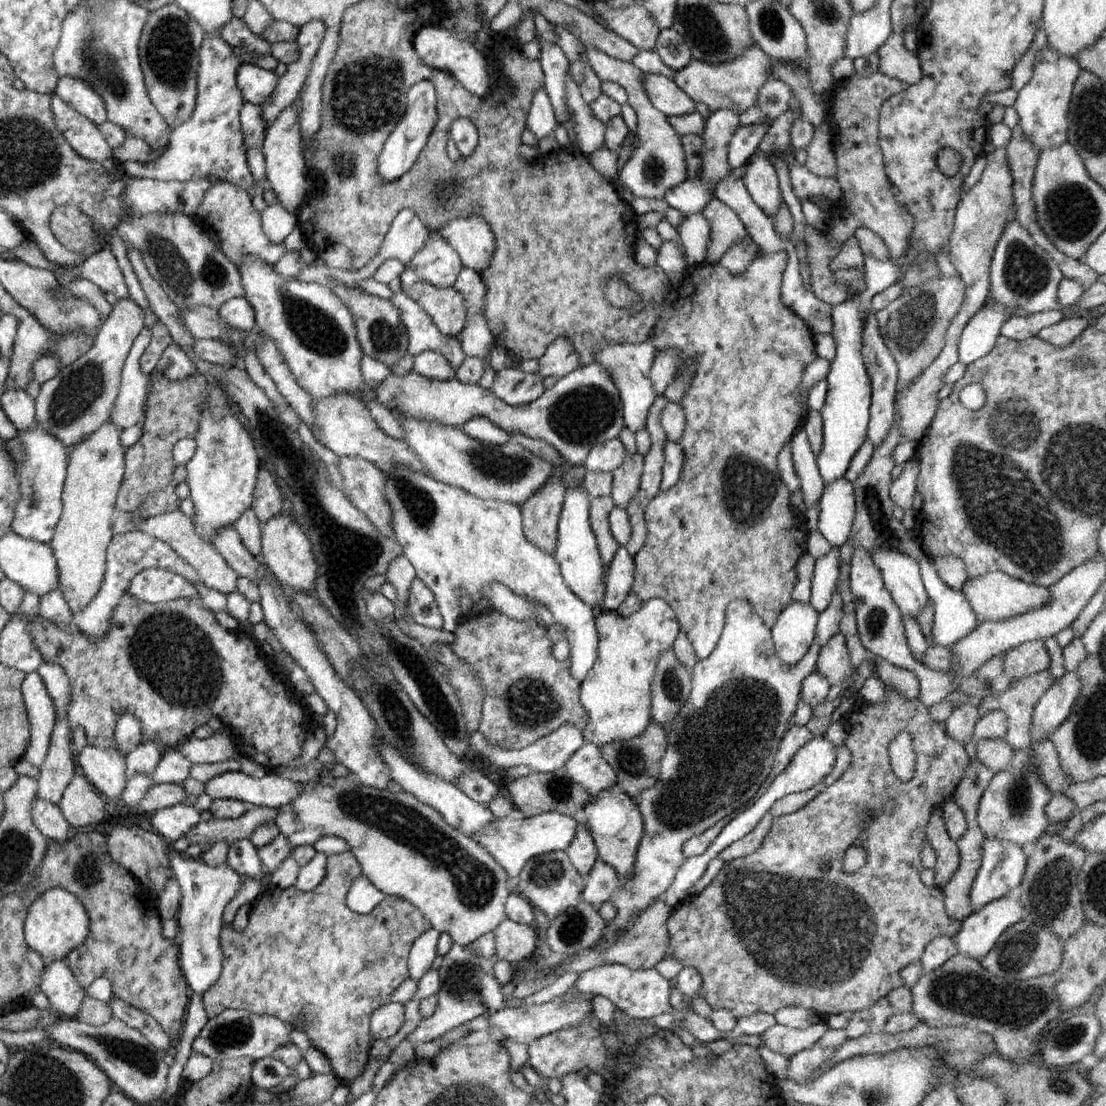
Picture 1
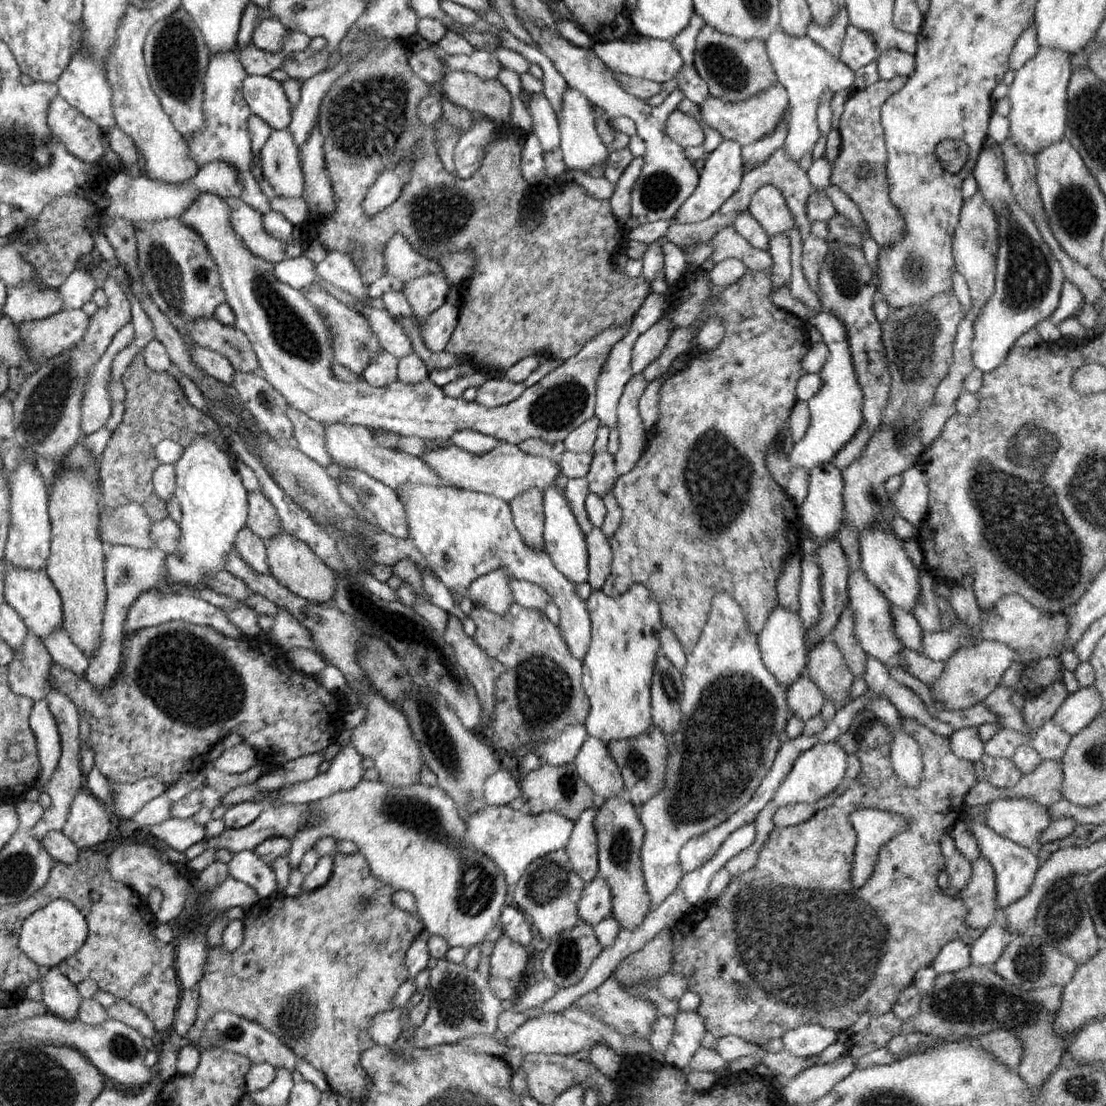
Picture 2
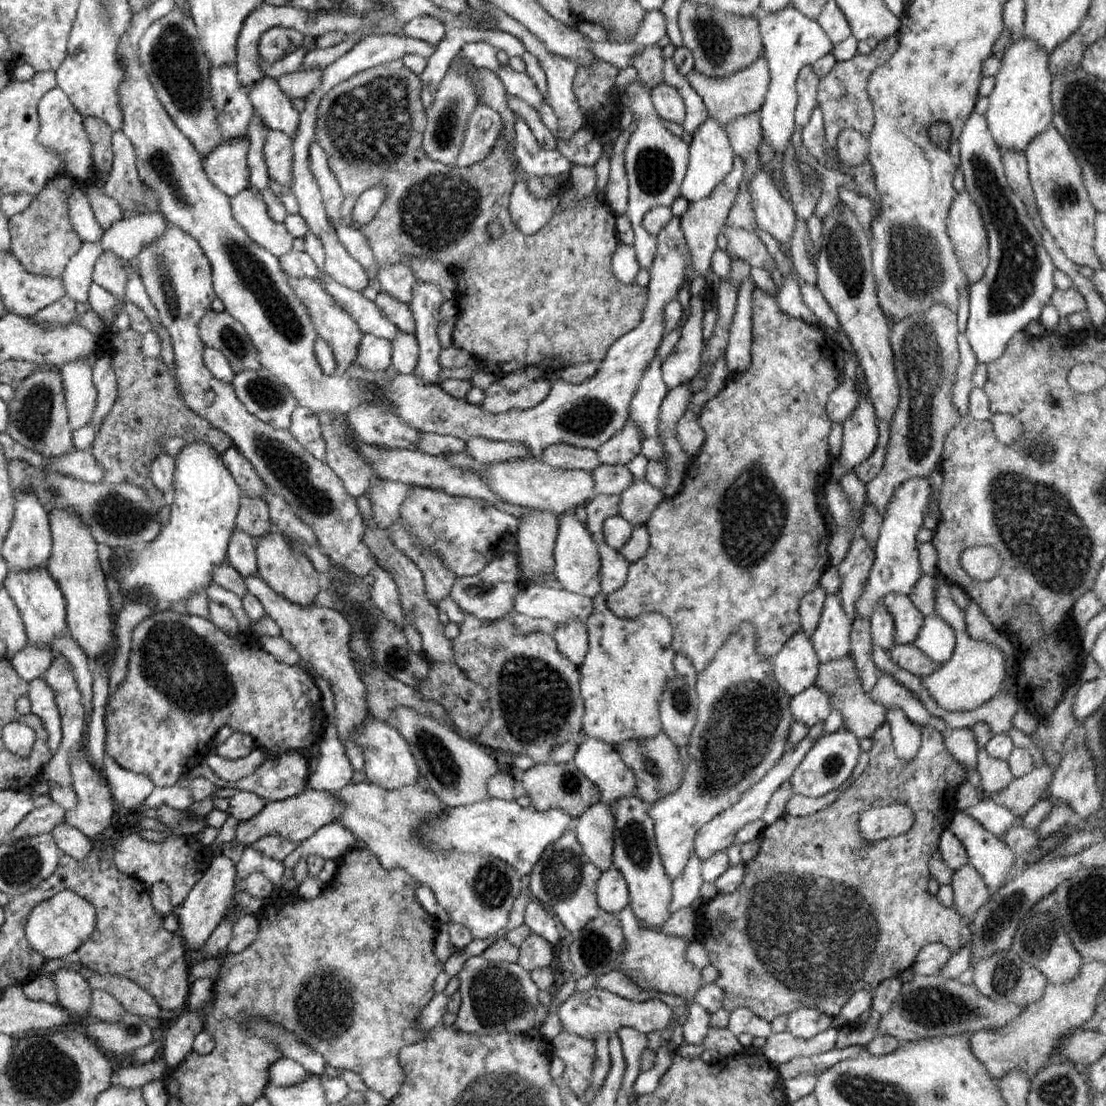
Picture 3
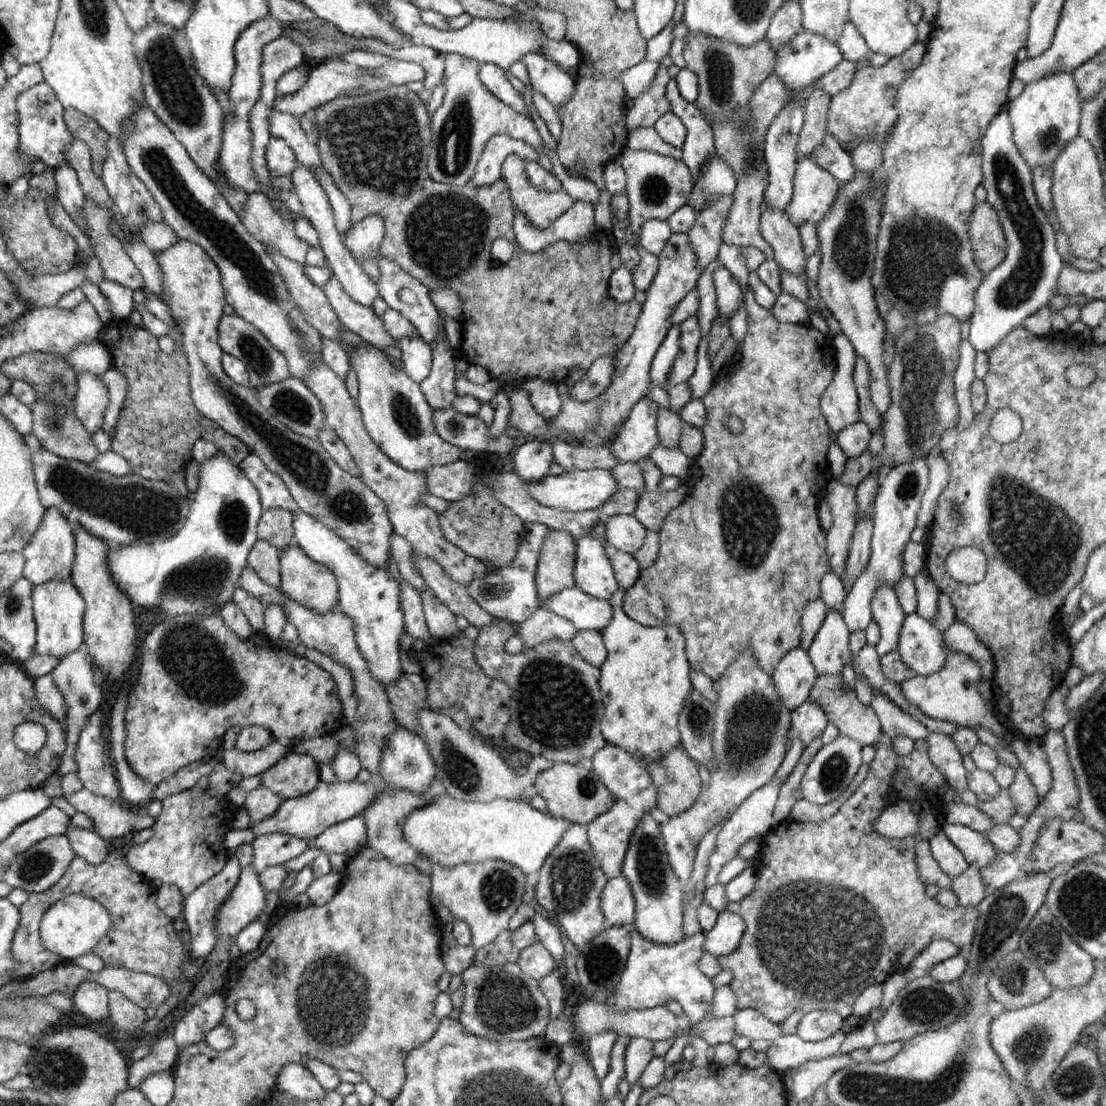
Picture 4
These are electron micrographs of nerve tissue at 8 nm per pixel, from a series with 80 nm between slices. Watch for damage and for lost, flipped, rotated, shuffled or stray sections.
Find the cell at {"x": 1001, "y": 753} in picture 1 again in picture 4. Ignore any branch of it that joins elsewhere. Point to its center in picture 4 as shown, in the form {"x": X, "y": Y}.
{"x": 983, "y": 785}

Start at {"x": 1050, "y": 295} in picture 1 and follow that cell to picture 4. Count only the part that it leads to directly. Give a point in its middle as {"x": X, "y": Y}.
{"x": 1023, "y": 284}

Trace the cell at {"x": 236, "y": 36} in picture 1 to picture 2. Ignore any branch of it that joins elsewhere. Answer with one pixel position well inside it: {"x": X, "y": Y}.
{"x": 255, "y": 63}

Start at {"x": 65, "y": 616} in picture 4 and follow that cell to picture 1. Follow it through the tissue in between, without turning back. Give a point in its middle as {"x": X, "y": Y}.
{"x": 31, "y": 564}

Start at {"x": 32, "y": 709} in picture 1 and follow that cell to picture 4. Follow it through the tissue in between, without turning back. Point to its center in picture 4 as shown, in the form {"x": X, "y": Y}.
{"x": 50, "y": 698}

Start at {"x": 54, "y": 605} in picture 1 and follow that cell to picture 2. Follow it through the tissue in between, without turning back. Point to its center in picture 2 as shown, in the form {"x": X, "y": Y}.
{"x": 63, "y": 652}

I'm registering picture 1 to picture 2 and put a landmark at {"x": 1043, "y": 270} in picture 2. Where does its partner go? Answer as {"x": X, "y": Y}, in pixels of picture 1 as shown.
{"x": 1036, "y": 268}

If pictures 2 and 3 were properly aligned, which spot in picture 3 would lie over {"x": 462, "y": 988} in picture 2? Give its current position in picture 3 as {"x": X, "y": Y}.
{"x": 492, "y": 978}

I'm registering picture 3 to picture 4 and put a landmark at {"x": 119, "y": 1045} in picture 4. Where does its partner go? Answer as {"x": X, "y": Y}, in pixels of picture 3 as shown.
{"x": 108, "y": 1050}

